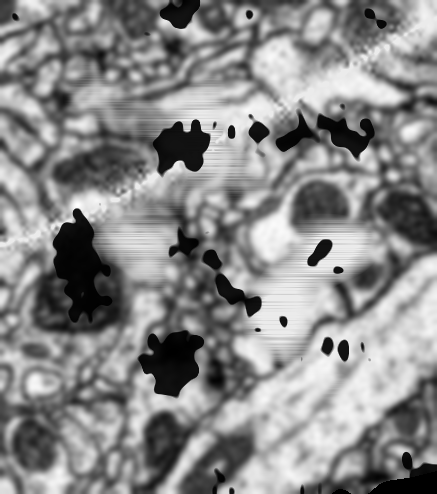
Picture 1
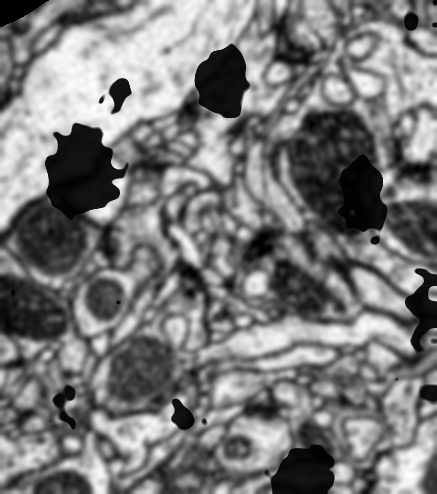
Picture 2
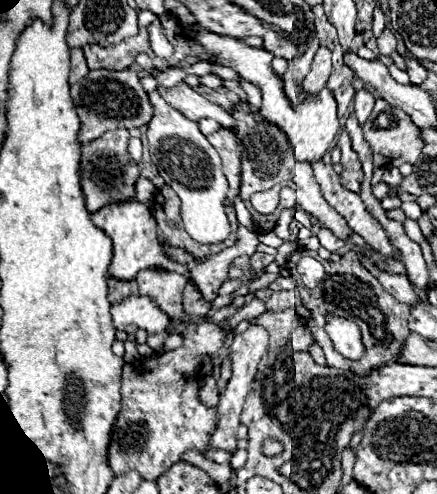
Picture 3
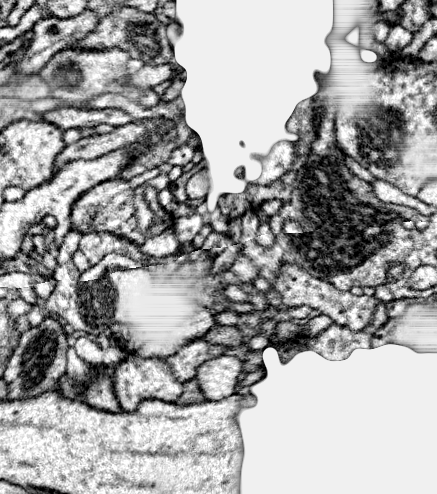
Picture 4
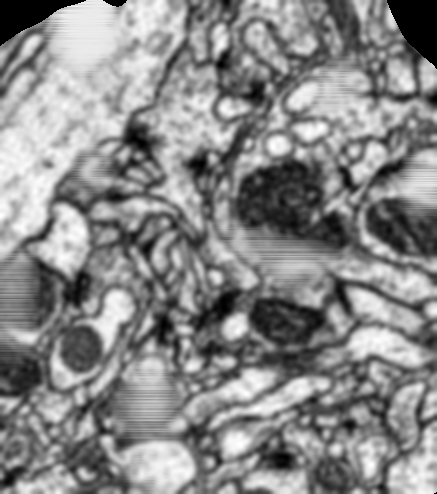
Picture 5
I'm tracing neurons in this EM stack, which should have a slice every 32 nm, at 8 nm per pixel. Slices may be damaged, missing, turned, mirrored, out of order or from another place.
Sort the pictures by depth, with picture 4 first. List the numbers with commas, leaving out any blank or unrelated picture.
4, 1, 3, 5, 2

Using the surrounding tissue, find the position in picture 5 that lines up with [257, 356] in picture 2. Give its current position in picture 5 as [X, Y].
[255, 399]

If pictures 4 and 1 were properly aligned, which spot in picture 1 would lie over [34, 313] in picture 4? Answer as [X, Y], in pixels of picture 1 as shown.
[393, 175]

